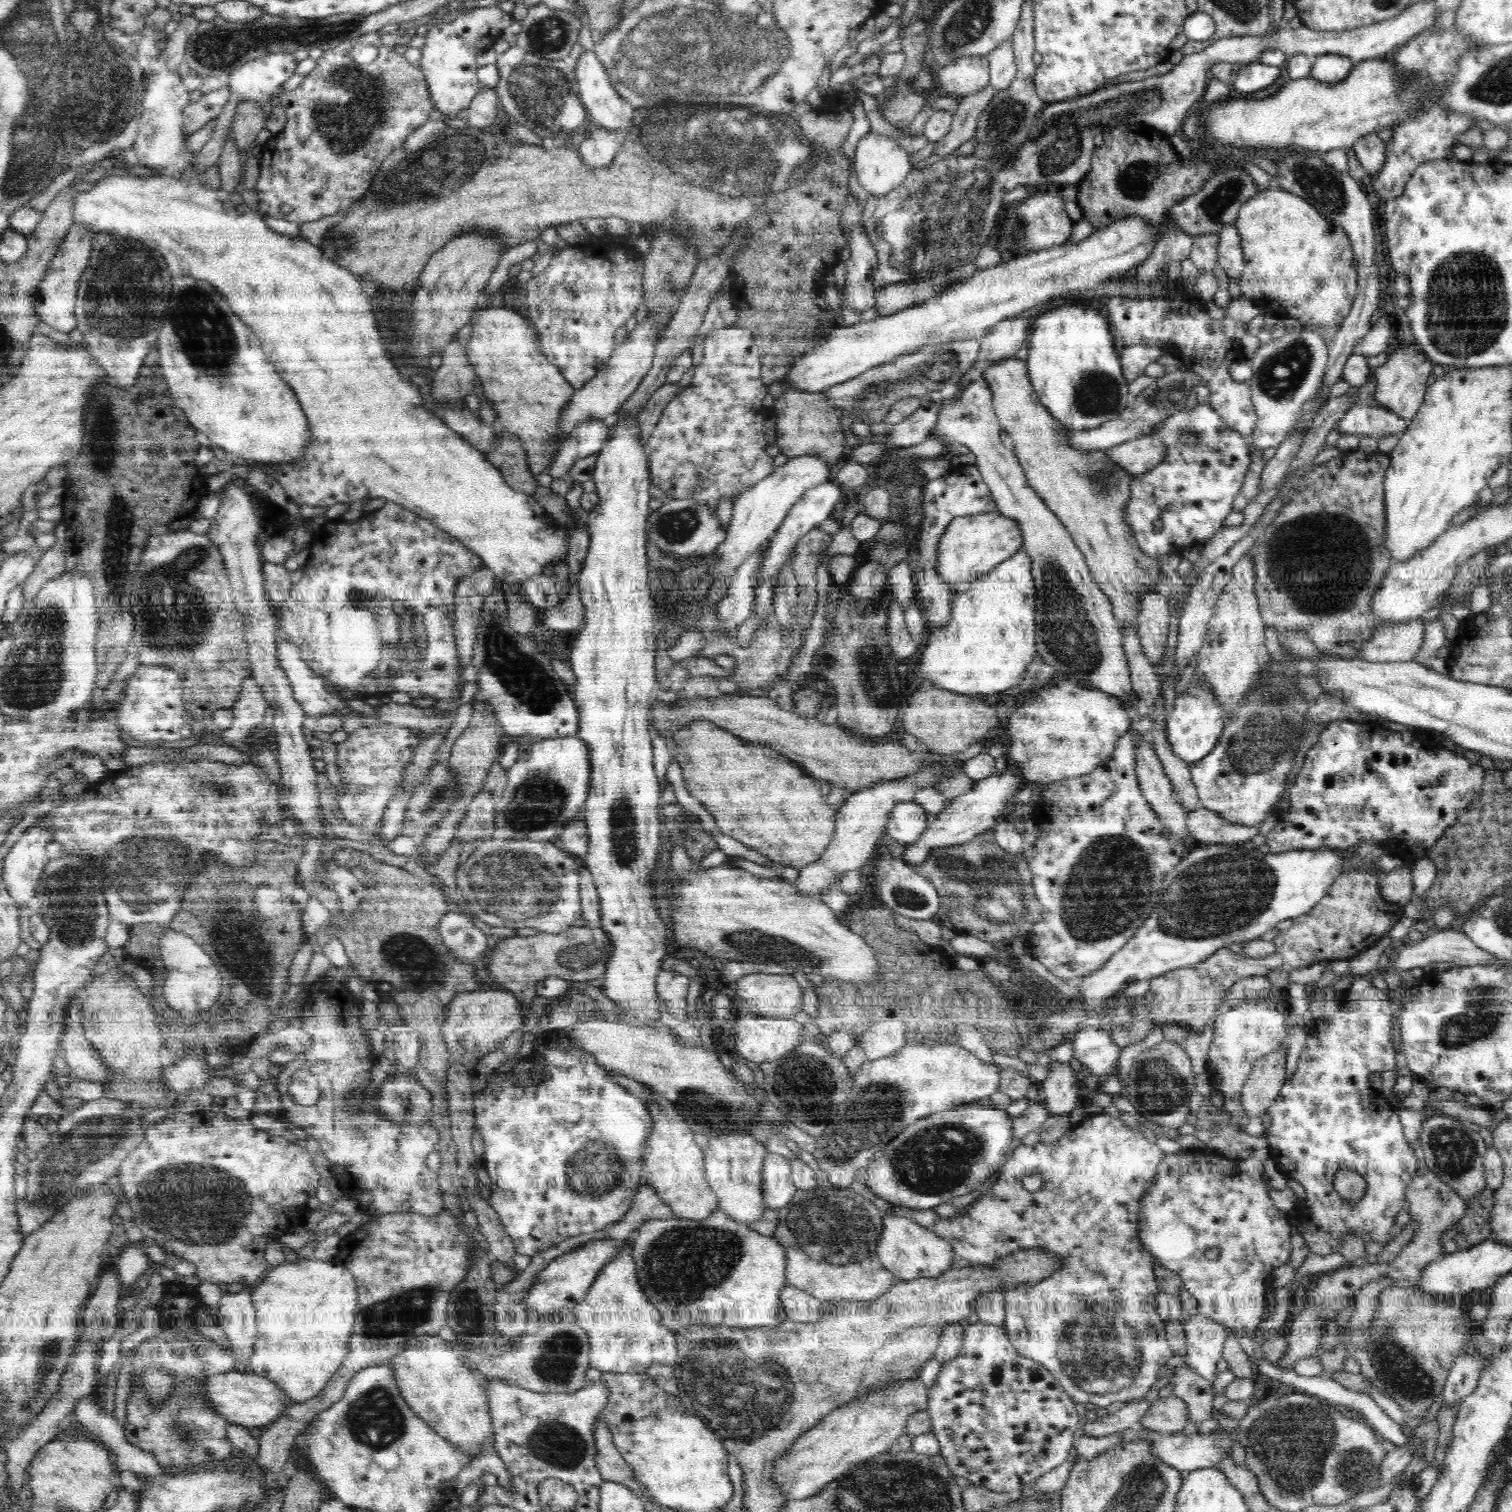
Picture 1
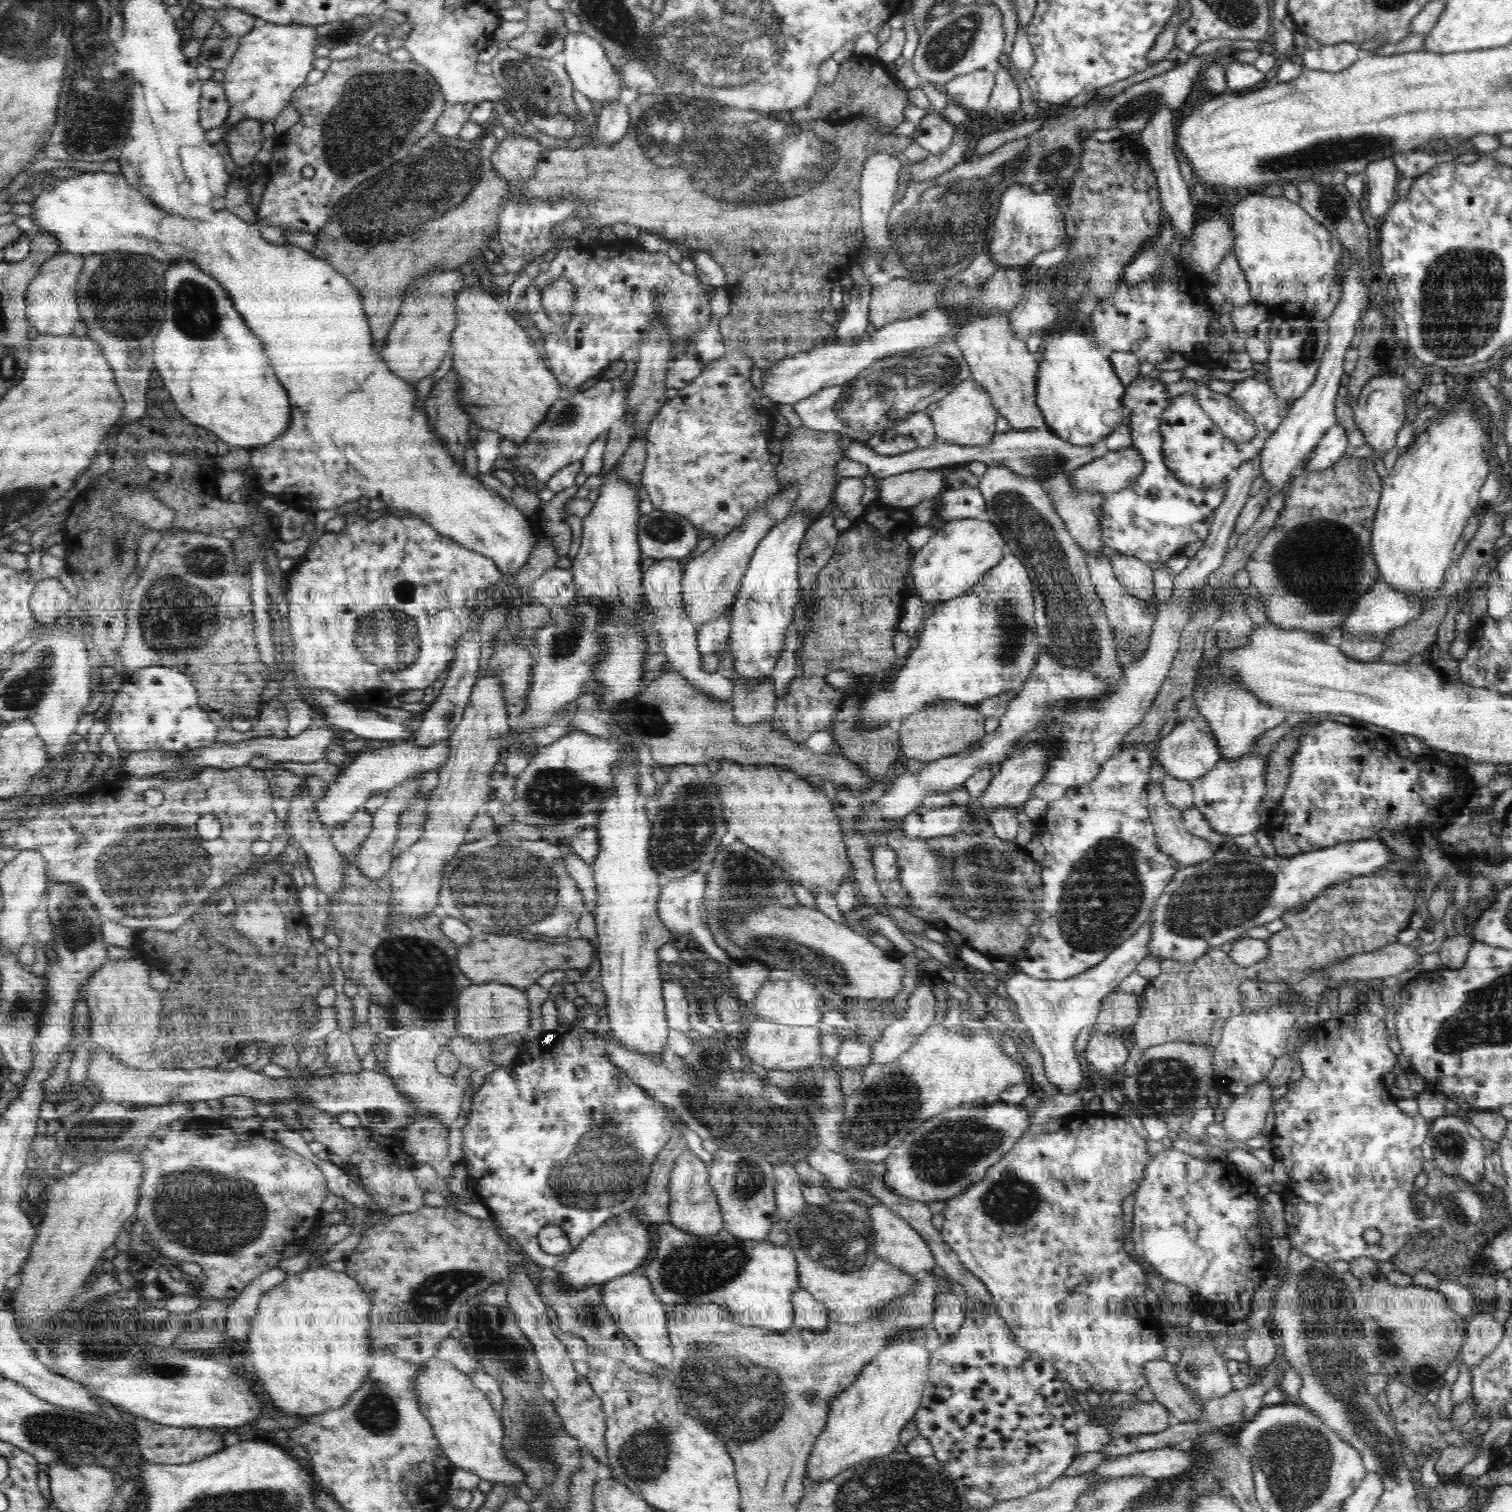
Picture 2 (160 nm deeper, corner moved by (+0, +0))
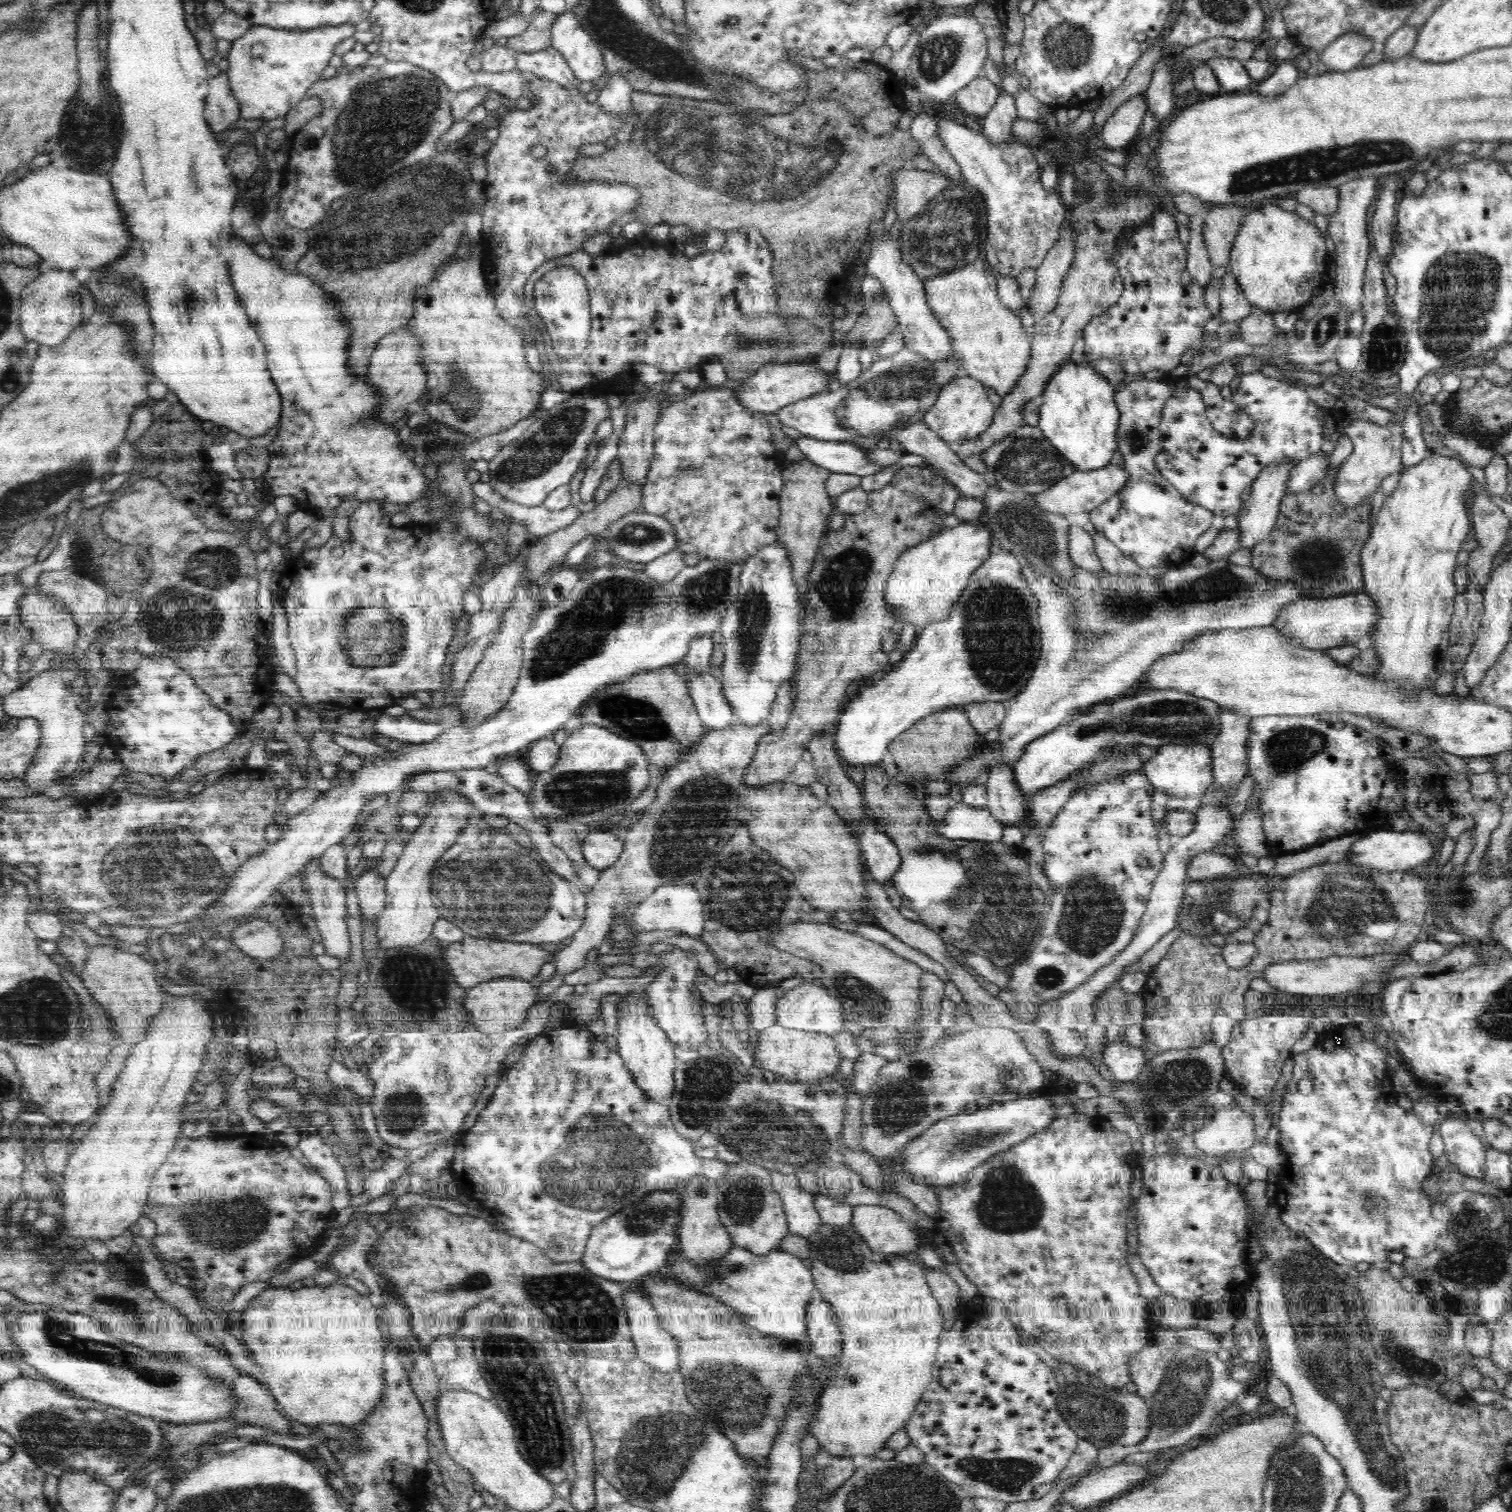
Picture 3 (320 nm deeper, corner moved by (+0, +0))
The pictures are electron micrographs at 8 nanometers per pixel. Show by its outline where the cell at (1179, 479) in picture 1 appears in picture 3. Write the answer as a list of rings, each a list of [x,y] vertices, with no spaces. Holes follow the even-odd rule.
[[[1197,375],[1174,376],[1171,381],[1144,378],[1132,381],[1116,392],[1115,403],[1120,413],[1117,447],[1130,480],[1116,496],[1108,498],[1107,502],[1091,510],[1089,518],[1096,532],[1114,542],[1143,571],[1151,567],[1173,569],[1185,564],[1182,555],[1187,551],[1196,553],[1194,544],[1197,538],[1212,528],[1215,514],[1180,495],[1170,482],[1162,478],[1162,473],[1156,468],[1156,458],[1163,450],[1160,423],[1164,404],[1180,390],[1191,387],[1201,393],[1203,414],[1220,437],[1246,440],[1248,436],[1252,436],[1252,430],[1256,426],[1233,400],[1228,401],[1220,395],[1221,387],[1212,381],[1204,381]]]

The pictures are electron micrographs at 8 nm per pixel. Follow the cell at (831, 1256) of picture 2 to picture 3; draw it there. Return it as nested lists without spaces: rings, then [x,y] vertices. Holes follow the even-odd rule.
[[[821,1223],[818,1232],[807,1240],[811,1248],[809,1266],[816,1294],[832,1305],[842,1332],[842,1355],[837,1367],[829,1374],[830,1383],[820,1396],[810,1434],[820,1442],[820,1450],[833,1456],[872,1456],[885,1448],[888,1438],[896,1431],[905,1429],[919,1406],[923,1393],[932,1381],[932,1366],[945,1320],[928,1286],[925,1267],[916,1258],[876,1255],[854,1232],[851,1223],[844,1228]]]

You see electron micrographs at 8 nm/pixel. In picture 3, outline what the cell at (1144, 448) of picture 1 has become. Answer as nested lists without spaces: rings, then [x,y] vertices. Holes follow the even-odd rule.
[[[1110,464],[1104,469],[1092,470],[1089,472],[1077,472],[1070,473],[1066,478],[1060,480],[1054,484],[1048,490],[1034,495],[1034,503],[1036,507],[1040,510],[1045,510],[1046,512],[1052,514],[1076,514],[1081,512],[1090,512],[1094,508],[1098,507],[1100,504],[1108,501],[1108,498],[1116,496],[1124,484],[1130,480],[1129,474],[1126,468],[1120,468]]]

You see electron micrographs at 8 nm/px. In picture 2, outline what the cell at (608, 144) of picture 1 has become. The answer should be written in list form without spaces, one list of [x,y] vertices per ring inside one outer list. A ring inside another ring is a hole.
[[[620,98],[604,105],[600,109],[594,128],[591,130],[597,135],[596,145],[609,145],[618,142],[627,132],[631,123],[627,101]]]

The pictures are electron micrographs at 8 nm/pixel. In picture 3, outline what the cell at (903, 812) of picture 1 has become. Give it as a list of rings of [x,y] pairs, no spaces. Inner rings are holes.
[[[962,802],[948,810],[942,822],[934,822],[936,833],[952,840],[1000,842],[1004,825],[984,806],[976,808]]]

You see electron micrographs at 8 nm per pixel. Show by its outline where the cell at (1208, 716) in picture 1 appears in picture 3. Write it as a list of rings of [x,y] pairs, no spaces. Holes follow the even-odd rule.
[[[1203,742],[1187,743],[1184,746],[1168,744],[1159,748],[1156,755],[1142,765],[1141,770],[1150,784],[1168,797],[1200,798],[1214,780],[1211,756],[1211,747],[1205,746]]]

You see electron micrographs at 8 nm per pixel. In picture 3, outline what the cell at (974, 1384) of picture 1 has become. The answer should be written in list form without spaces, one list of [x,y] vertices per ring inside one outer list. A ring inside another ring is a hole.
[[[978,1292],[972,1300],[962,1302],[960,1315],[948,1331],[940,1334],[939,1346],[936,1360],[932,1366],[932,1381],[928,1384],[927,1390],[923,1393],[923,1398],[919,1402],[912,1417],[908,1420],[905,1431],[910,1437],[910,1443],[916,1449],[920,1449],[924,1455],[924,1463],[932,1467],[946,1480],[957,1484],[974,1498],[993,1498],[1002,1502],[1026,1502],[1026,1500],[1038,1500],[1048,1494],[1057,1482],[1059,1474],[1064,1470],[1068,1460],[1077,1450],[1079,1438],[1077,1434],[1068,1427],[1064,1417],[1060,1415],[1056,1407],[1056,1398],[1060,1394],[1060,1386],[1056,1381],[1054,1371],[1047,1366],[1038,1354],[1031,1348],[1031,1339],[1018,1334],[1012,1321],[1007,1317],[1007,1312],[1002,1301],[988,1298]]]

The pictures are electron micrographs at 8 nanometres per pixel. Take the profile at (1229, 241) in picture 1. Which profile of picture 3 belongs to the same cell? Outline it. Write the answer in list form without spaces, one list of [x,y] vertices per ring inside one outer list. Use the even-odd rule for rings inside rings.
[[[1228,270],[1221,271],[1222,284],[1220,287],[1220,318],[1222,322],[1239,323],[1251,313],[1253,306],[1243,297],[1243,290],[1238,284],[1237,278]]]

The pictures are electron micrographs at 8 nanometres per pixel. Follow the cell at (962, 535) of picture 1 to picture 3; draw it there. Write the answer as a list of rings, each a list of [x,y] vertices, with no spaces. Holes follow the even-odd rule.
[[[969,521],[960,522],[956,527],[945,528],[936,536],[906,549],[906,552],[898,558],[892,574],[888,577],[884,591],[885,602],[891,606],[895,618],[901,618],[904,624],[911,624],[918,630],[932,622],[940,622],[945,619],[965,589],[967,580],[990,558],[991,546],[991,531],[986,525],[977,521]]]

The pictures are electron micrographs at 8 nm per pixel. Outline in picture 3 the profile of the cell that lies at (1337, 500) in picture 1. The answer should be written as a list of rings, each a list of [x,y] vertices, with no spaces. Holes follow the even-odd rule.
[[[1340,466],[1330,470],[1325,477],[1316,484],[1311,490],[1294,493],[1292,495],[1286,495],[1285,498],[1282,498],[1280,502],[1279,513],[1274,525],[1274,528],[1271,530],[1270,534],[1266,536],[1266,539],[1261,540],[1258,544],[1254,545],[1254,548],[1251,548],[1252,552],[1252,568],[1254,568],[1259,574],[1272,579],[1272,581],[1284,582],[1284,581],[1294,581],[1296,585],[1300,585],[1304,589],[1304,598],[1310,599],[1331,599],[1346,595],[1352,595],[1354,592],[1362,591],[1363,580],[1362,580],[1362,562],[1361,562],[1361,550],[1364,548],[1365,542],[1368,540],[1370,533],[1372,532],[1369,514],[1371,509],[1372,500],[1367,499],[1361,506],[1356,508],[1344,507],[1338,503],[1338,497],[1334,495],[1334,484],[1336,484],[1337,472],[1340,470]]]

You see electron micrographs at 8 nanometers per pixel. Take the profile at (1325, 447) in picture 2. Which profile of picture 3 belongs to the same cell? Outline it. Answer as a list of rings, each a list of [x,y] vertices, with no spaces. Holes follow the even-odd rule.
[[[1320,453],[1300,462],[1290,472],[1290,480],[1286,482],[1286,495],[1302,493],[1311,490],[1327,474],[1330,456]]]

